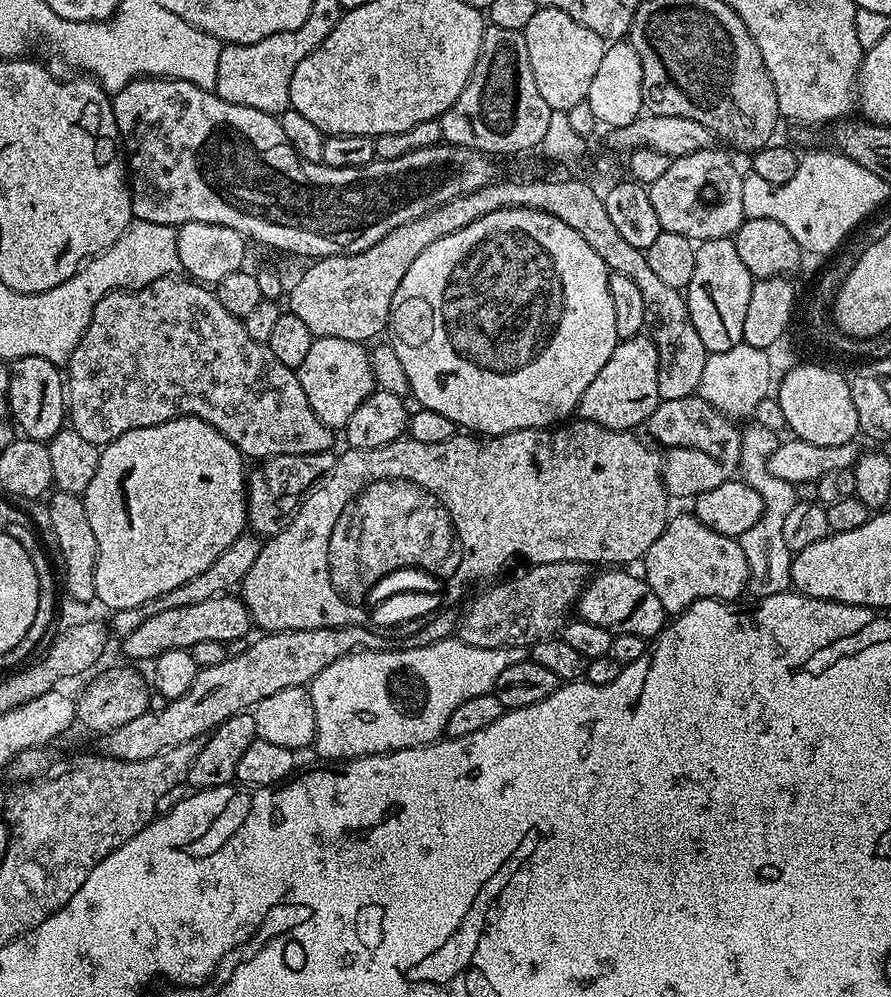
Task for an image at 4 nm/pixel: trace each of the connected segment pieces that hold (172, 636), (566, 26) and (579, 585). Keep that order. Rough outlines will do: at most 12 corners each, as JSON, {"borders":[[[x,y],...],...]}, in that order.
{"borders":[[[236,594],[173,606],[122,637],[132,660],[198,642],[243,641],[252,615]],[[560,8],[523,34],[546,106],[585,103],[605,40]],[[533,564],[458,620],[479,648],[528,650],[563,629],[589,565]]]}

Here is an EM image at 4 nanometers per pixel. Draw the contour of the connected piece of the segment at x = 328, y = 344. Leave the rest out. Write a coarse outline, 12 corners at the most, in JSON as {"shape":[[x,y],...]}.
{"shape":[[313,339],[298,375],[314,414],[343,429],[376,388],[358,340]]}

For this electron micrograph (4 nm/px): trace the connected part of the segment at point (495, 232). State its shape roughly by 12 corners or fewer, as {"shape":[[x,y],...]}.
{"shape":[[529,208],[394,294],[420,408],[484,438],[579,409],[618,343],[582,234]]}

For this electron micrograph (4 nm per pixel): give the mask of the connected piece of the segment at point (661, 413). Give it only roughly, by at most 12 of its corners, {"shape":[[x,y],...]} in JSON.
{"shape":[[699,395],[661,400],[647,435],[672,448],[669,497],[737,475],[741,429]]}

